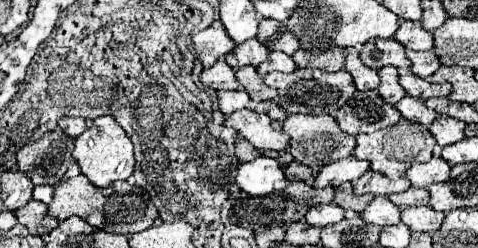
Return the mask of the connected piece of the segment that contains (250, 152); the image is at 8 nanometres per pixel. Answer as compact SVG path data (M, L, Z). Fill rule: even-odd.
M237 137L237 141L235 141L235 155L239 157L239 161L243 163L243 161L253 161L255 157L259 157L261 153L253 147L253 145L249 145L249 141L247 139L243 139L243 137Z

